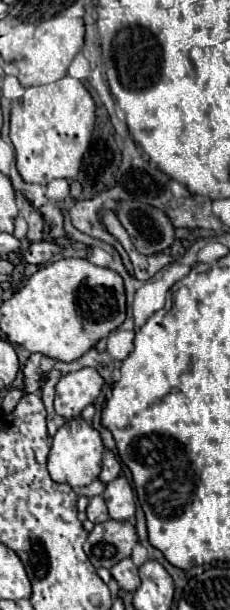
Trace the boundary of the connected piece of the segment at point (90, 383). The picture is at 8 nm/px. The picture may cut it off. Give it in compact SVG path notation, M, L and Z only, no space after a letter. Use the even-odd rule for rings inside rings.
M83 367L79 371L67 373L57 383L55 409L61 417L73 419L91 405L99 395L105 379L93 367Z

